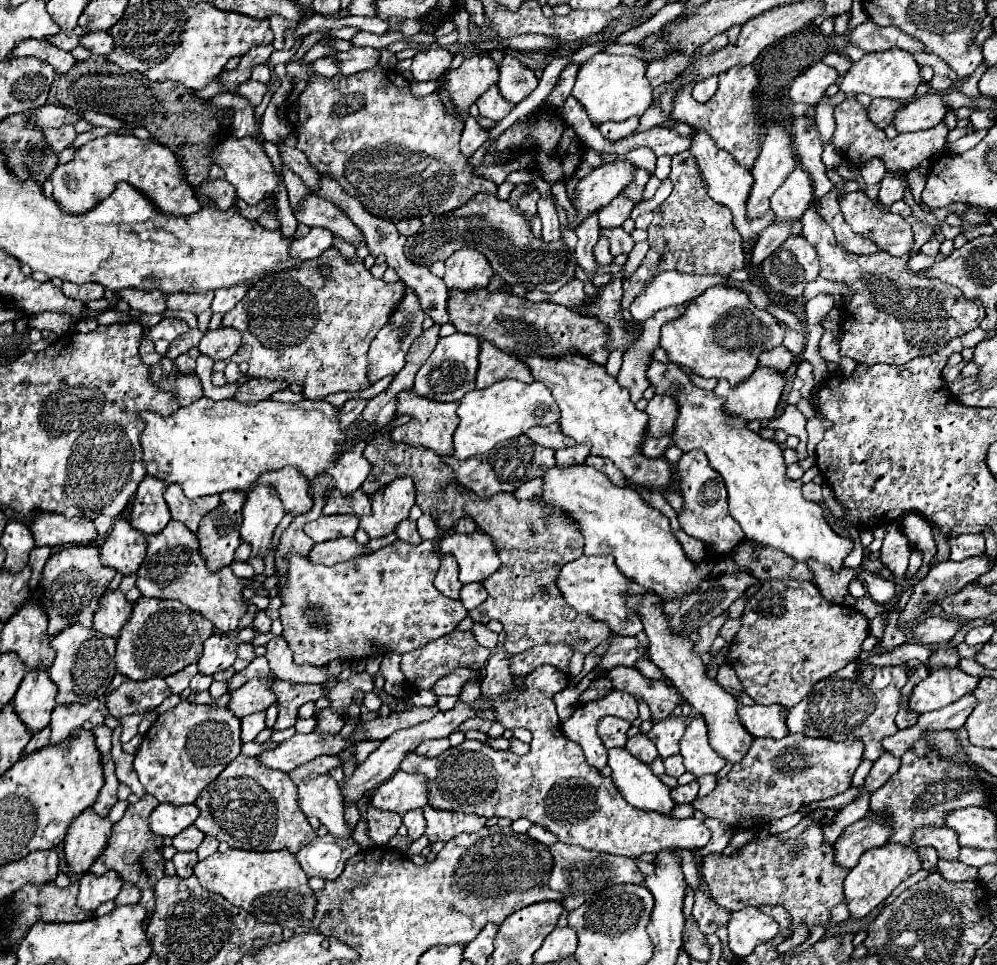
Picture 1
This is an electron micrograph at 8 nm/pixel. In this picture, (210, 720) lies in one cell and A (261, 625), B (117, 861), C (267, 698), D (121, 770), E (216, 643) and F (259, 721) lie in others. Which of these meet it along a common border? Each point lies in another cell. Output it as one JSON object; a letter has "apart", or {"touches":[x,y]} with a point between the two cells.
{"A":"apart","B":{"touches":[153,797]},"C":{"touches":[233,713]},"D":{"touches":[137,776]},"E":"apart","F":{"touches":[240,731]}}

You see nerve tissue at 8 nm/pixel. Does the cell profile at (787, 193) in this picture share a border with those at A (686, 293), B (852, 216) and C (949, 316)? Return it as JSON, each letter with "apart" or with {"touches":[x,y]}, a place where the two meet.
{"A":"apart","B":"apart","C":{"touches":[800,219]}}

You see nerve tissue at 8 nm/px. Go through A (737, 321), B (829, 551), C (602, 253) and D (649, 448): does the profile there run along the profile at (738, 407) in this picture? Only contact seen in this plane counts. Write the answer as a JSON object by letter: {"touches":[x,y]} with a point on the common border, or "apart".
{"A":{"touches":[741,382]},"B":{"touches":[724,409]},"C":"apart","D":"apart"}

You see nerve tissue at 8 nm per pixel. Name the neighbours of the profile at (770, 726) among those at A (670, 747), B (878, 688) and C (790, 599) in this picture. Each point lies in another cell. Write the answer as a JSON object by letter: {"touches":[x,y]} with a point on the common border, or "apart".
{"A":"apart","B":{"touches":[785,721]},"C":{"touches":[773,703]}}

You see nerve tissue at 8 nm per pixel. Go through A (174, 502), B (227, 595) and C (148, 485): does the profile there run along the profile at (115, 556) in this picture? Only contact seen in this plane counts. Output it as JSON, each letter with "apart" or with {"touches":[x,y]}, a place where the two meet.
{"A":"apart","B":{"touches":[144,555]},"C":{"touches":[135,527]}}

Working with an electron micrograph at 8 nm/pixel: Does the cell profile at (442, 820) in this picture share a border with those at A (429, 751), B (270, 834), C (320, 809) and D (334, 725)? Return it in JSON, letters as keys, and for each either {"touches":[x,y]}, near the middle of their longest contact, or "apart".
{"A":"apart","B":"apart","C":"apart","D":"apart"}

